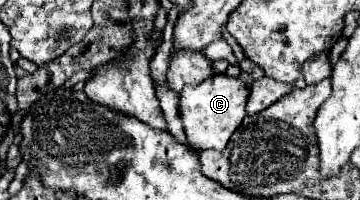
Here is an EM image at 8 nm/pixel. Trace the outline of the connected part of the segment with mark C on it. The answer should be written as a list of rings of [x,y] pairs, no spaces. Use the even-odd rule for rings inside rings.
[[[216,74],[198,86],[188,86],[180,92],[180,120],[186,132],[188,144],[202,152],[206,148],[224,150],[232,132],[240,126],[246,116],[244,100],[248,98],[248,86],[238,78],[228,78],[226,74]]]

